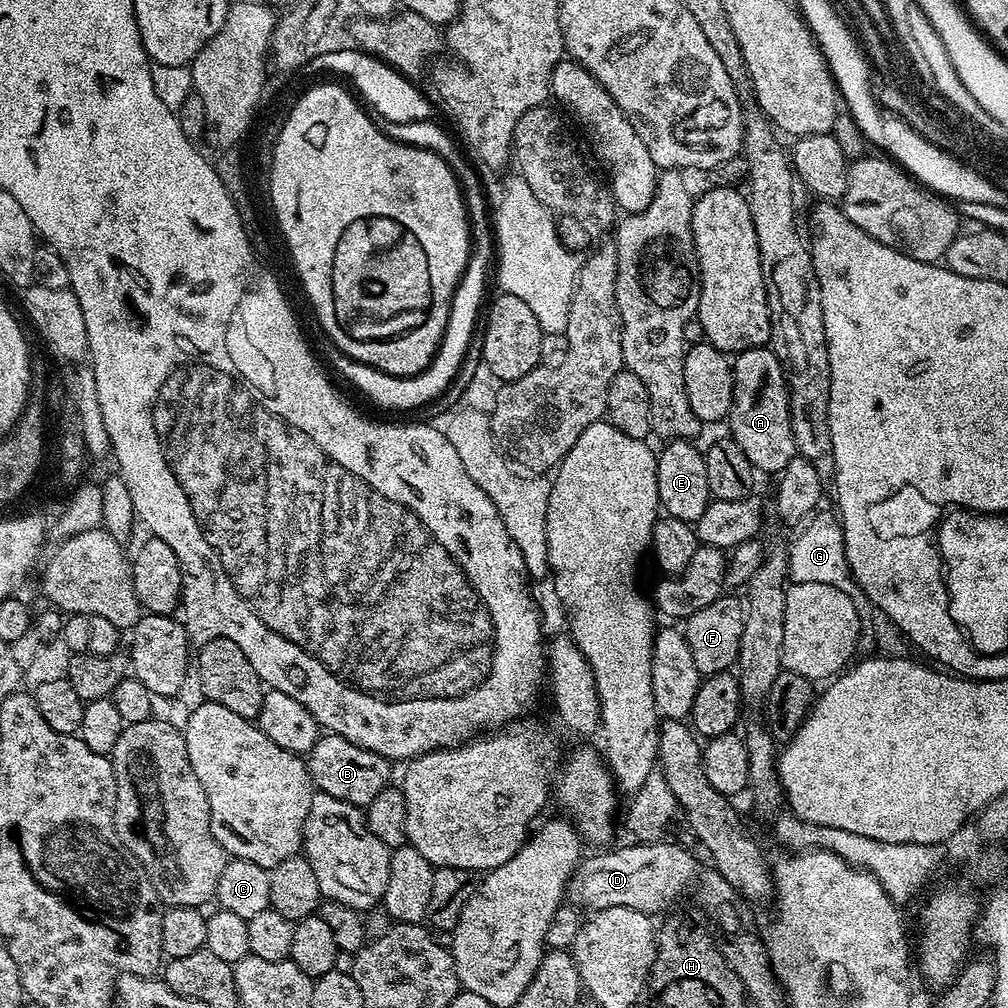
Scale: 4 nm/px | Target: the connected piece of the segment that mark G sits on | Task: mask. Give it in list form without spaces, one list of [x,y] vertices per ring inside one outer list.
[[[817,511],[797,531],[796,537],[792,540],[792,545],[786,548],[788,554],[788,580],[794,584],[802,582],[826,582],[846,594],[856,603],[857,608],[864,610],[869,607],[870,601],[864,595],[859,584],[852,578],[852,573],[848,570],[848,559],[844,549],[844,529],[841,521],[835,515],[828,512]]]

